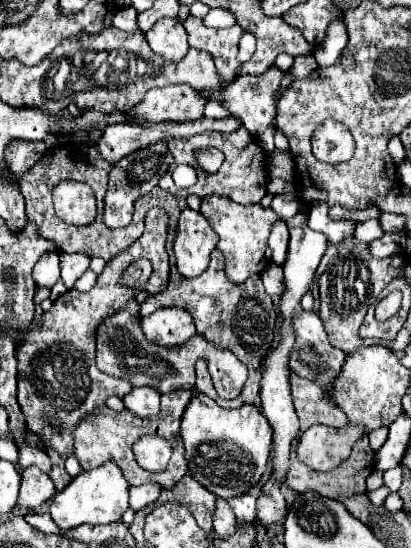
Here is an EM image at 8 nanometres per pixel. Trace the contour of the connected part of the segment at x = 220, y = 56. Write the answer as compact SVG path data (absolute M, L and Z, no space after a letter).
M188 17L182 25L188 33L190 47L208 51L214 57L214 63L222 81L226 83L234 81L236 69L240 67L240 63L236 61L238 41L244 31L238 25L230 29L210 29L210 27L204 27L202 19L196 19L196 17Z

